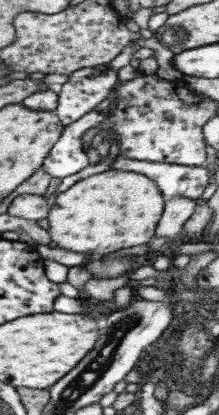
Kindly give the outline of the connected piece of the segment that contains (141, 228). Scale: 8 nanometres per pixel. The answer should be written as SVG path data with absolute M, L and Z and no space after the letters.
M105 170L75 182L55 196L48 210L48 235L55 247L98 256L146 243L154 235L164 199L154 181L140 173Z

